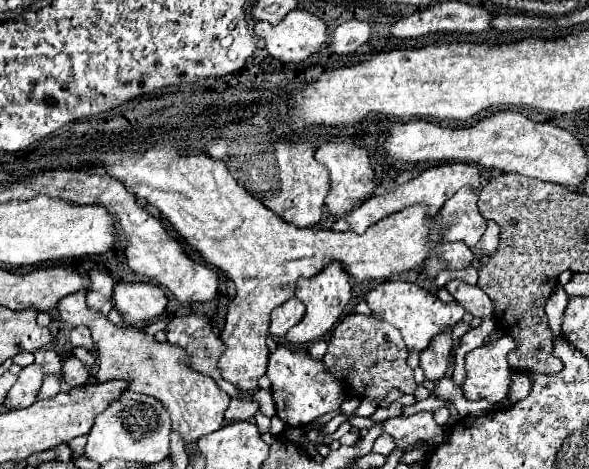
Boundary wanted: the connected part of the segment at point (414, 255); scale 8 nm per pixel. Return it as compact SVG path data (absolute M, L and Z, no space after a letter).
M159 141L151 145L151 149L137 153L123 147L107 147L103 153L103 167L99 171L105 171L111 177L119 179L145 205L153 205L157 211L161 211L177 229L177 233L183 235L203 255L207 263L215 265L219 271L229 275L229 279L237 285L237 297L229 305L227 321L221 331L225 351L219 357L217 367L221 369L221 377L233 383L243 395L259 391L259 377L265 375L269 361L265 341L271 323L271 311L295 295L295 283L299 277L313 277L321 273L327 265L337 261L357 281L387 279L423 265L427 253L435 251L433 247L429 247L429 233L435 219L425 217L425 205L413 205L399 213L393 213L381 219L379 223L371 225L363 235L357 235L355 231L335 233L329 229L299 229L295 225L287 225L279 215L269 211L261 201L257 201L243 187L239 187L223 161L211 159L207 155L183 157L177 149L173 149L169 141Z

